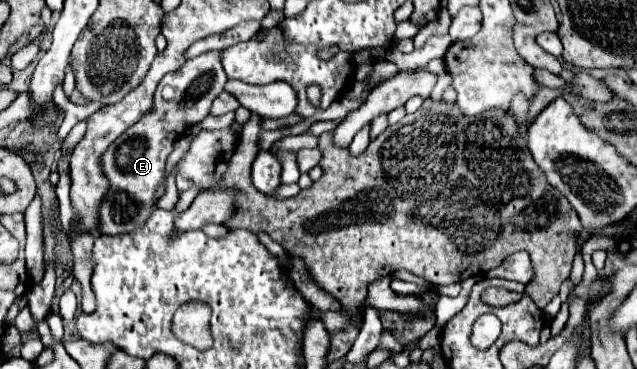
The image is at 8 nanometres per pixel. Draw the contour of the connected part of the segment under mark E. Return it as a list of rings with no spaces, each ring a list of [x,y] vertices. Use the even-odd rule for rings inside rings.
[[[205,52],[193,60],[187,60],[177,72],[171,72],[163,76],[159,82],[155,96],[153,96],[153,108],[147,112],[137,124],[127,128],[107,150],[105,156],[101,156],[101,168],[105,172],[105,178],[109,180],[109,194],[105,194],[105,200],[101,200],[101,228],[97,228],[99,234],[123,234],[131,232],[137,226],[141,226],[151,212],[155,210],[155,188],[163,180],[163,170],[165,170],[165,160],[173,150],[173,142],[189,130],[193,124],[201,122],[211,108],[211,102],[223,92],[225,86],[225,70],[221,66],[221,52]]]

